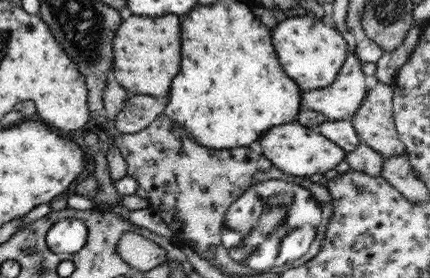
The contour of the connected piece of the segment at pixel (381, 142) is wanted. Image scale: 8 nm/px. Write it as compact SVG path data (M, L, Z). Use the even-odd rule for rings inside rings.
M377 82L367 90L361 107L350 119L360 142L384 158L404 154L394 127L391 100L391 87Z

